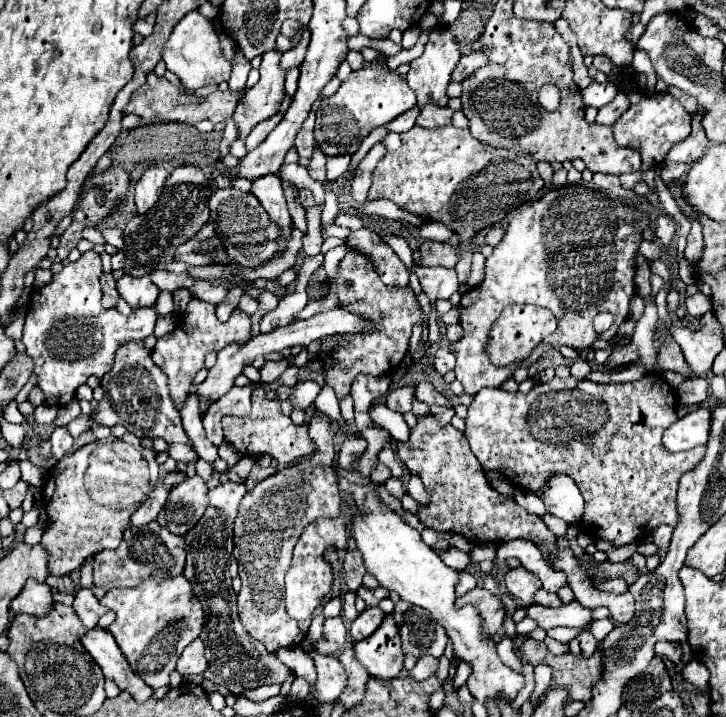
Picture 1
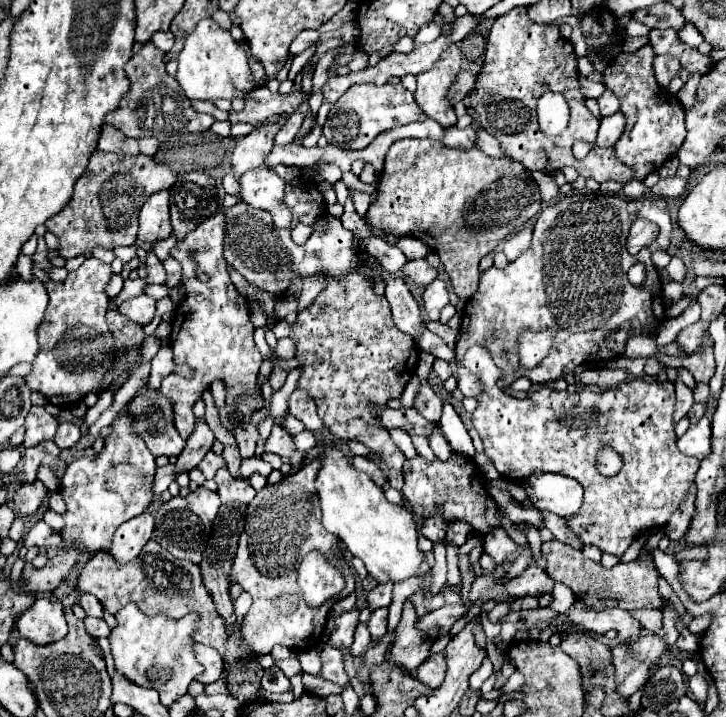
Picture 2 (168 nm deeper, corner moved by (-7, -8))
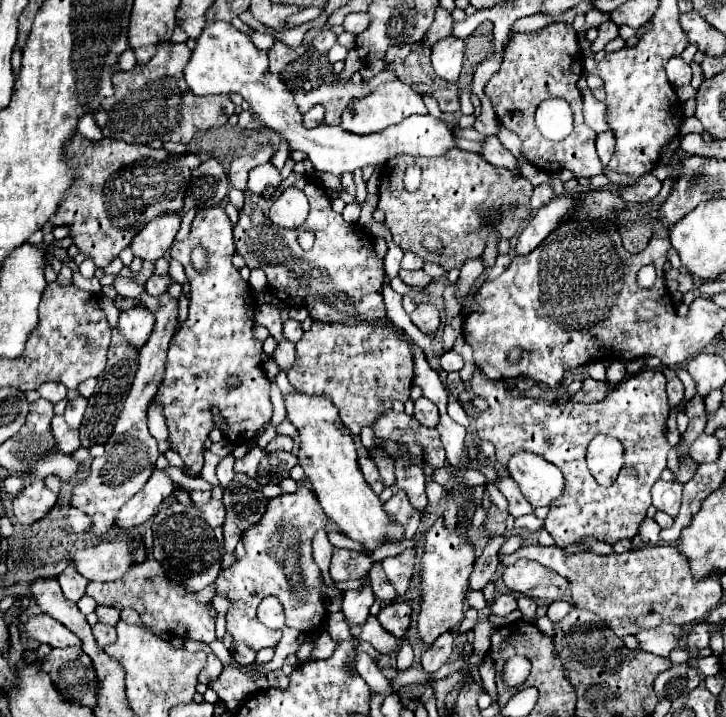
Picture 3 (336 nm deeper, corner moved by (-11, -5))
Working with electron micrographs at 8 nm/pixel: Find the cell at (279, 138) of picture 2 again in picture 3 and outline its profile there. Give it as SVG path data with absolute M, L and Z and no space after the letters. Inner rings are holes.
M313 106L307 114L303 114L303 126L305 128L313 128L313 126L317 126L317 124L321 124L323 122L323 108L319 108L319 106Z

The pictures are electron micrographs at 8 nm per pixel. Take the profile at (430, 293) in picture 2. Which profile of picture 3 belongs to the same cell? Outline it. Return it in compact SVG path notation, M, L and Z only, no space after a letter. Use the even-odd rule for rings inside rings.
M421 302L411 314L411 322L419 326L423 332L431 334L441 324L441 310L433 302Z

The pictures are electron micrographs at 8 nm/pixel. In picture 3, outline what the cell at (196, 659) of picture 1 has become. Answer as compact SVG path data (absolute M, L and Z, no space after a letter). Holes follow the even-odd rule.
M209 652L209 654L207 654L207 666L205 666L205 668L203 668L203 672L199 674L199 682L209 684L209 682L217 680L217 676L221 674L221 670L223 670L221 660L219 660L213 652Z

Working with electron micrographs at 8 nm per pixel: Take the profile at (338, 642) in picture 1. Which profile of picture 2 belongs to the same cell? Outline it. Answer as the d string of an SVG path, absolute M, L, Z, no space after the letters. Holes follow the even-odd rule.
M353 607L351 611L341 613L335 619L335 631L331 633L331 645L337 649L349 649L353 643L353 633L359 623L359 607Z

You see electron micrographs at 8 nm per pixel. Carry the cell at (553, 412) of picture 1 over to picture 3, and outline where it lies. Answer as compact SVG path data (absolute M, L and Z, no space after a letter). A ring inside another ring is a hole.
M477 366L469 380L469 388L489 404L489 408L477 416L475 432L481 440L495 444L499 464L505 466L517 452L533 452L559 466L563 472L567 492L550 505L549 516L545 518L545 530L561 548L577 544L587 536L613 546L637 534L651 506L651 488L667 468L667 454L673 448L665 436L665 422L669 416L665 384L667 380L659 370L643 370L619 382L605 400L579 404L571 400L513 398L503 380L487 378ZM597 434L609 434L625 448L623 470L609 488L595 482L585 462L587 444Z

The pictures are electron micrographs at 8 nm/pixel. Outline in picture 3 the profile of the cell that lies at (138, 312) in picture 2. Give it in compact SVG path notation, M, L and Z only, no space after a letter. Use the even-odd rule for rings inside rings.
M137 304L119 316L119 330L123 332L125 340L129 344L135 344L135 348L141 348L155 324L155 316L149 312L145 304Z

